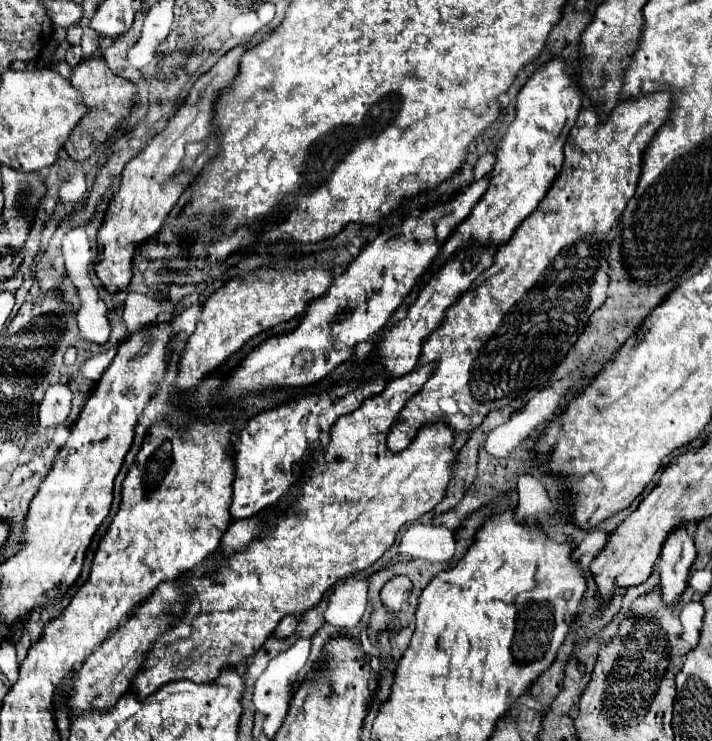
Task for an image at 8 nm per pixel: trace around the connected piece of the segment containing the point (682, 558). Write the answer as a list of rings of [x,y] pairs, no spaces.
[[[684,526],[674,528],[662,544],[660,566],[658,566],[662,594],[668,604],[674,604],[676,598],[684,592],[688,582],[688,570],[694,558],[696,550],[688,528]]]

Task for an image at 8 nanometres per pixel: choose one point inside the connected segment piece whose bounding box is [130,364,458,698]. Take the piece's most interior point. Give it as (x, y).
(353, 500)

